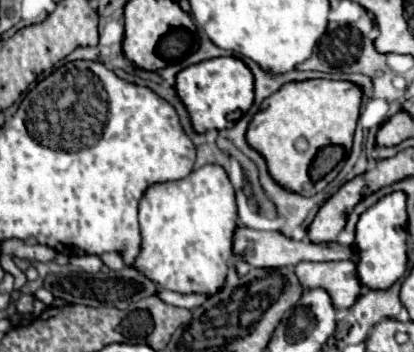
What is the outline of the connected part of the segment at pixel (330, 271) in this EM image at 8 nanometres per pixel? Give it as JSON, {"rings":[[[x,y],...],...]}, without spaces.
{"rings":[[[352,259],[330,263],[302,261],[296,265],[296,275],[306,289],[324,287],[330,293],[336,309],[352,307],[360,297],[362,283],[358,283],[358,271]]]}

